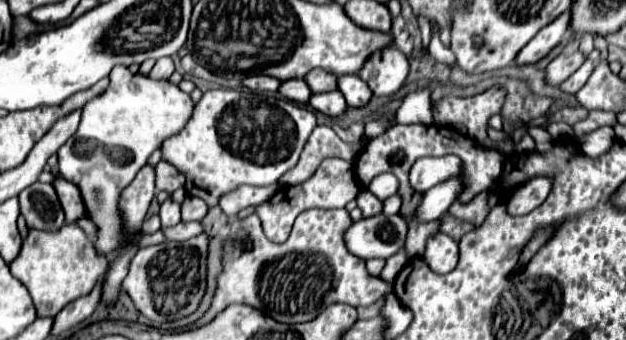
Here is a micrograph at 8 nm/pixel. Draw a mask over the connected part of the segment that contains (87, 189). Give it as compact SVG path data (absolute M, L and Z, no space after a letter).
M116 66L110 72L110 86L106 88L106 94L100 94L98 98L94 98L82 108L82 118L80 118L80 126L76 134L68 142L64 142L64 146L58 150L60 176L68 182L78 184L88 216L90 220L96 222L100 230L96 238L96 248L108 260L114 258L114 254L120 250L120 244L122 244L120 214L118 214L120 192L134 180L134 176L146 164L150 154L166 138L178 134L178 130L184 130L192 112L194 112L194 100L190 98L190 94L182 92L176 84L168 80L152 80L142 74L132 74L126 66Z

